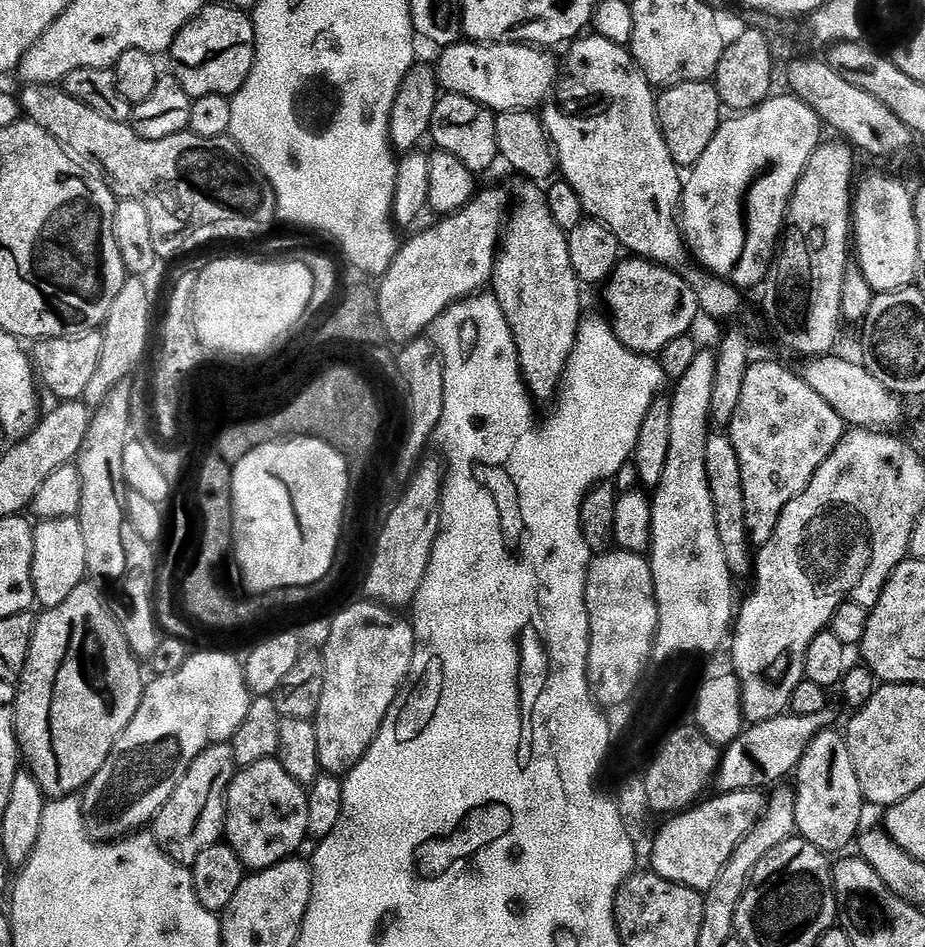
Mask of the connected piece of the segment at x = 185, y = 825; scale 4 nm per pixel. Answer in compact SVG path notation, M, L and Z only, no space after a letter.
M231 743L211 744L186 770L182 782L170 794L166 806L155 813L156 825L150 828L161 850L176 864L190 866L206 850L206 846L221 843L224 819L228 809L228 787L237 774L236 759Z

